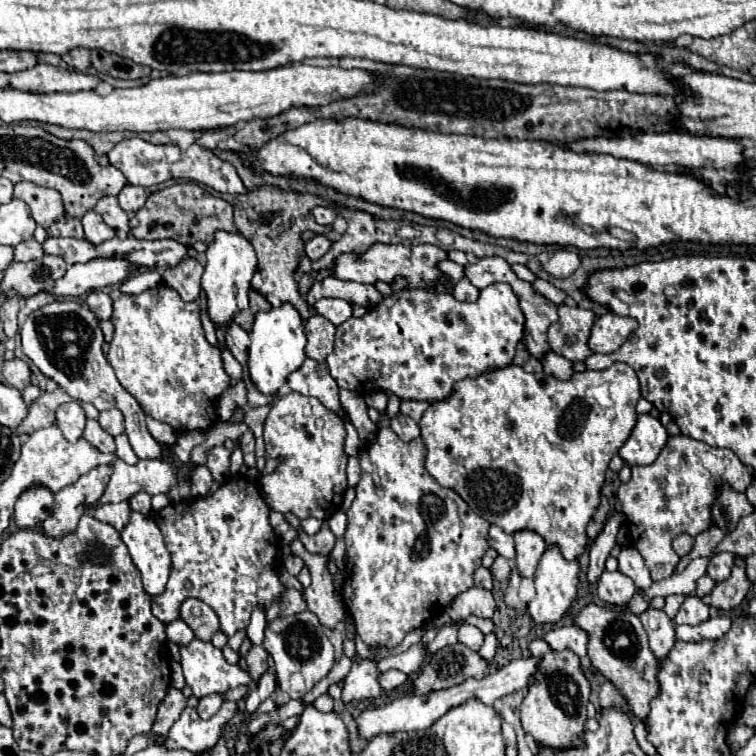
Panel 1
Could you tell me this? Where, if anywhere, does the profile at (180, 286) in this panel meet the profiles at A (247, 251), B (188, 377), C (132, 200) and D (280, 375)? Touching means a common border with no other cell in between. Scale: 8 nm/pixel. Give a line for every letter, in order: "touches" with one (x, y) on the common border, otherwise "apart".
A: touches (202, 275)
B: touches (178, 293)
C: apart
D: apart

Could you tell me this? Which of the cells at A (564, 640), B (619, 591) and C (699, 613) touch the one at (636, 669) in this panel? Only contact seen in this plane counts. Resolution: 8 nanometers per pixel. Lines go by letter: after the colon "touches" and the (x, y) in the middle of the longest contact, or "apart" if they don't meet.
A: touches (587, 633)
B: touches (614, 606)
C: apart

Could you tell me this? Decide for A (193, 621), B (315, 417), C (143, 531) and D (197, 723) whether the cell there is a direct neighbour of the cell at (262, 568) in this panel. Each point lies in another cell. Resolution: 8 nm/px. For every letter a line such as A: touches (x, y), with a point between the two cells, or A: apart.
A: touches (205, 603)
B: touches (263, 495)
C: touches (167, 551)
D: apart

